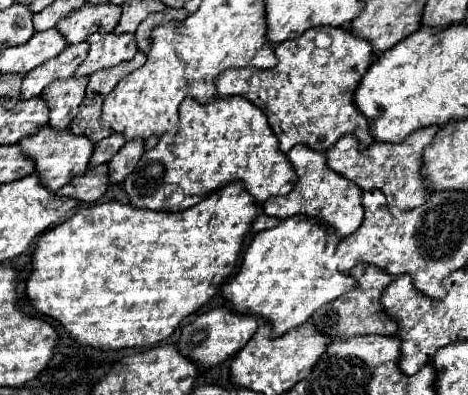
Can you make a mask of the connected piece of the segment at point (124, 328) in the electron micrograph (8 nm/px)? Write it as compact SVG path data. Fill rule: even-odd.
M232 181L184 211L146 211L118 201L80 209L64 223L48 229L32 253L34 271L26 283L26 295L36 311L58 319L72 339L102 349L148 347L160 343L184 317L206 305L230 279L244 239L262 207L244 183Z

